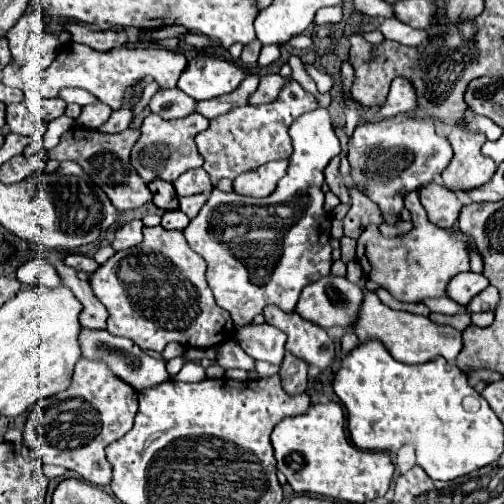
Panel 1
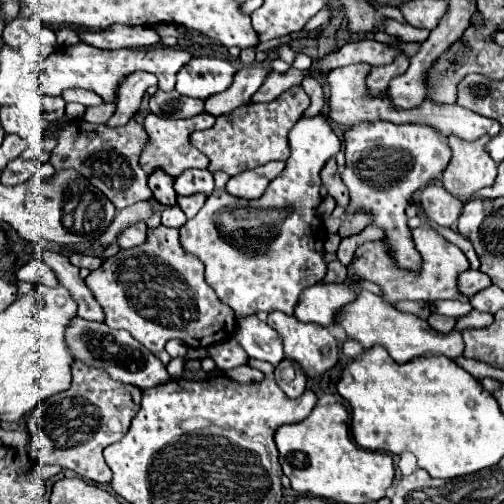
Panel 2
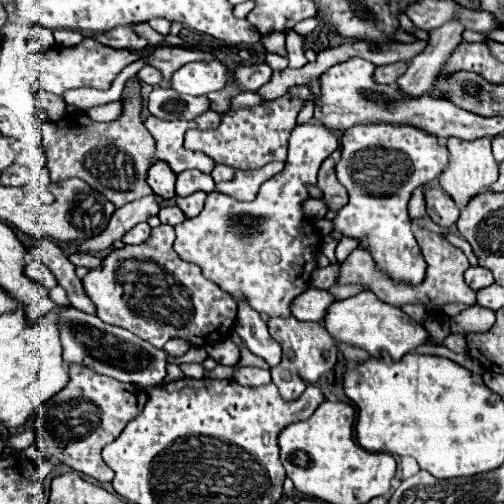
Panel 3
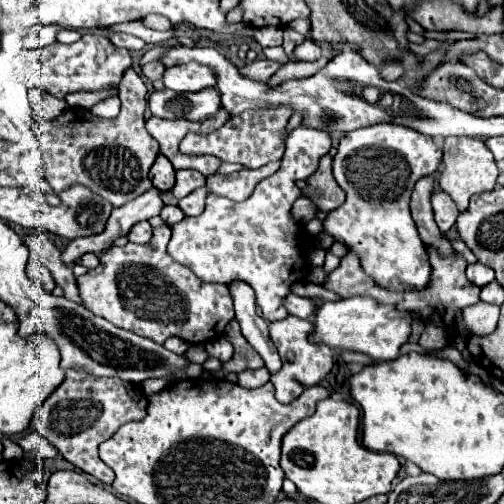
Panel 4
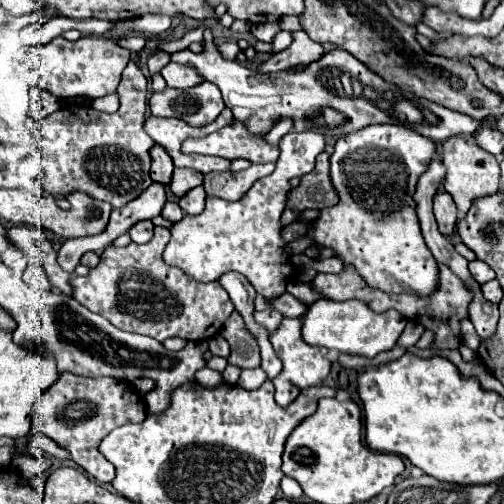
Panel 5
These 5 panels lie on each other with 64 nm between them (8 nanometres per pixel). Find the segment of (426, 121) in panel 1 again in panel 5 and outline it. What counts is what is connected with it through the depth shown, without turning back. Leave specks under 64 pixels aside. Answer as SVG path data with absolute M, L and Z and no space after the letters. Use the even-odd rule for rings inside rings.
M378 124L342 136L336 142L334 154L330 158L330 176L334 188L340 192L340 204L332 208L324 208L320 212L320 218L308 226L308 236L318 246L336 250L336 256L342 262L352 264L360 272L360 276L378 290L390 294L402 294L402 292L418 294L418 296L432 294L438 282L438 262L424 244L420 224L416 220L412 196L416 190L416 180L420 178L422 172L428 170L434 158L436 158L436 144L430 138L424 138L422 134L404 126Z

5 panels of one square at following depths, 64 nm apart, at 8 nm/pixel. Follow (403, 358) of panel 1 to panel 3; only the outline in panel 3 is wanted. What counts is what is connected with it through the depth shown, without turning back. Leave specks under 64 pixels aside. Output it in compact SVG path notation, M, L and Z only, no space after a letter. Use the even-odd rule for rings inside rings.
M360 292L358 296L332 304L326 314L324 326L338 344L364 348L370 356L378 356L380 350L386 350L392 360L402 360L402 356L414 352L418 346L430 340L430 334L420 322L412 320L400 308L382 302L374 292ZM450 334L450 336L446 336L446 338L440 342L440 346L446 346L448 350L452 350L452 352L456 352L456 354L466 352L466 340L464 340L462 334Z

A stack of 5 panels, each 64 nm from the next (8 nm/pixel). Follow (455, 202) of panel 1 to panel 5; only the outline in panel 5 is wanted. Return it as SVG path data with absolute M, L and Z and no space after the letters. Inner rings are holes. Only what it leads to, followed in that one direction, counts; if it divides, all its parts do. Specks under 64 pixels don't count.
M438 192L434 196L434 216L436 216L440 232L444 236L452 236L456 228L456 220L458 220L458 210L452 196L448 196L448 192Z

